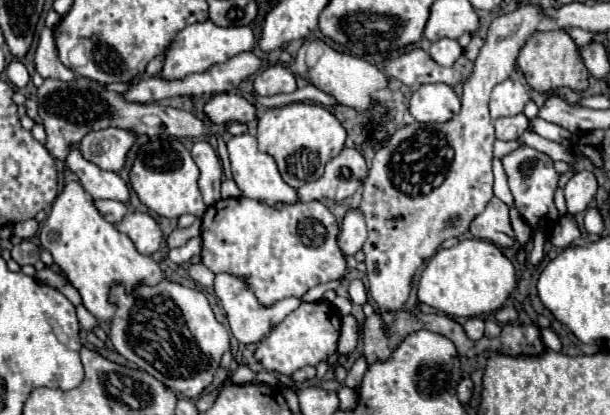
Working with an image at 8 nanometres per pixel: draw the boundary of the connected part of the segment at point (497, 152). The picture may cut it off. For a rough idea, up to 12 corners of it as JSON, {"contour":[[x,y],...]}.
{"contour":[[495,142],[493,156],[503,158],[505,154],[519,148],[519,142]]}

